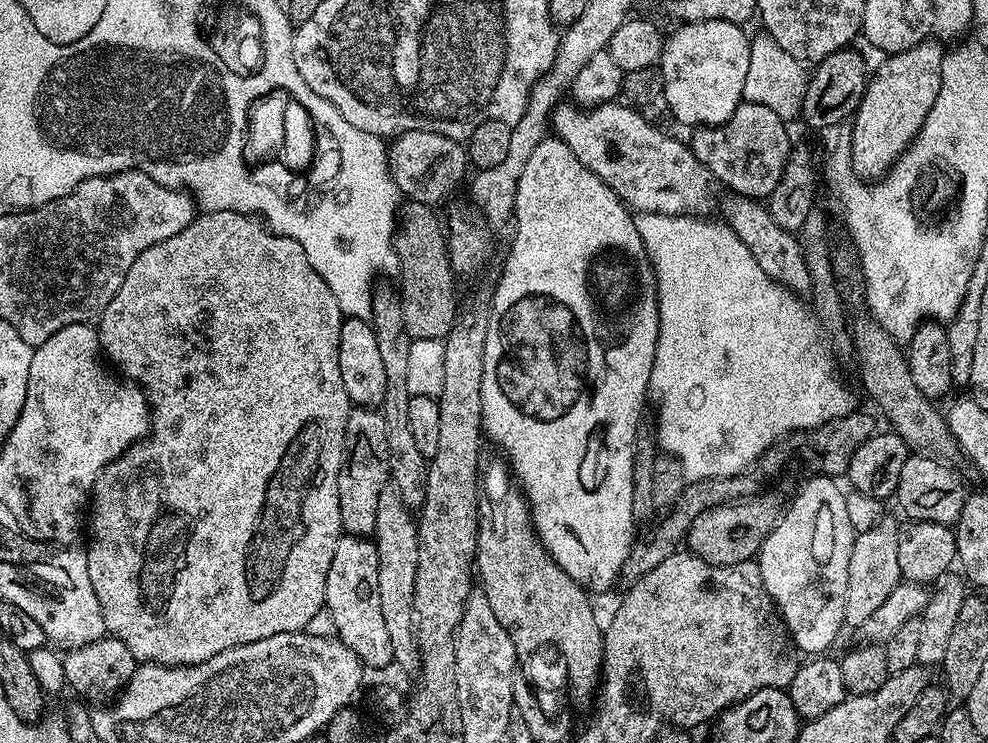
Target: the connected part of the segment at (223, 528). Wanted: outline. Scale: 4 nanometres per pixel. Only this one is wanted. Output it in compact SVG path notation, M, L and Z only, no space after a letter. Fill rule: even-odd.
M201 211L196 219L190 222L190 226L186 226L186 230L178 230L178 234L174 234L174 238L166 238L166 242L158 242L154 246L150 246L150 250L142 250L142 254L138 254L138 258L134 258L134 266L130 266L130 270L126 270L126 278L122 278L122 286L118 286L118 294L114 294L114 298L110 298L110 306L106 306L106 310L100 315L98 321L100 347L103 355L109 361L112 359L117 364L115 367L131 383L144 389L144 396L148 400L150 409L150 431L139 444L132 445L117 460L110 461L96 477L90 493L92 521L89 524L87 521L86 524L86 547L88 549L90 586L94 586L94 594L98 598L98 606L102 610L104 631L107 635L126 642L126 646L130 646L130 654L134 654L137 662L167 664L169 666L201 664L218 654L222 654L222 650L230 650L234 646L258 642L262 638L274 638L274 634L305 631L310 618L314 618L314 614L318 614L324 608L326 574L330 570L330 562L334 562L334 550L338 550L338 542L342 535L340 503L338 502L338 474L340 467L344 465L346 455L344 431L350 411L346 386L342 386L342 370L338 366L341 319L342 313L338 306L338 298L334 298L334 294L330 290L330 286L326 286L322 274L318 274L318 270L309 262L302 246L298 246L298 242L294 242L289 236L280 236L272 231L263 220L246 212Z

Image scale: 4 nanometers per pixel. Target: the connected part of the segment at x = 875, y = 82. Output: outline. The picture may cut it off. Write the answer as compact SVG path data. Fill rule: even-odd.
M929 38L913 48L891 53L881 68L871 73L862 102L850 120L852 170L857 176L876 178L887 172L920 133L942 86L945 51L943 43Z

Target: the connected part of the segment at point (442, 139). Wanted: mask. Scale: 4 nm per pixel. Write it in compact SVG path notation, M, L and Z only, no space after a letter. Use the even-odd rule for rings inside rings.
M414 130L403 132L391 141L388 167L403 197L439 206L463 182L464 175L466 180L470 172L470 161L468 149L461 141L426 130Z

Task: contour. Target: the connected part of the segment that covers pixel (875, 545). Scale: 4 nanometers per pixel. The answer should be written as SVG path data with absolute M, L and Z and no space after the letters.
M882 518L870 530L856 533L854 550L850 550L850 570L846 578L846 606L842 617L846 625L858 626L890 598L890 590L894 590L902 581L898 570L898 534L897 521Z

